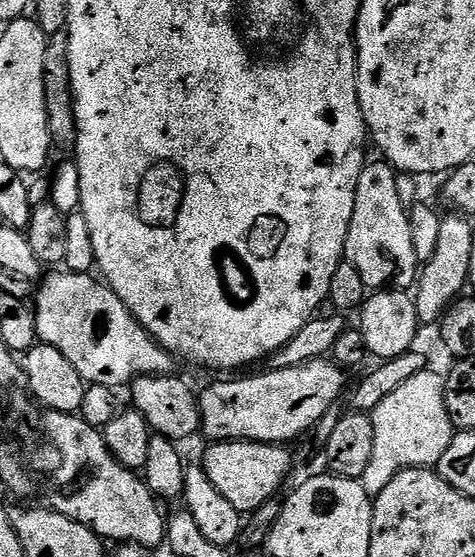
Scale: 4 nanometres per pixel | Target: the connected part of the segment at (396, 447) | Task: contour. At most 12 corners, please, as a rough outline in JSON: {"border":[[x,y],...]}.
{"border":[[419,372],[370,413],[373,498],[434,465],[453,425],[442,375]]}

